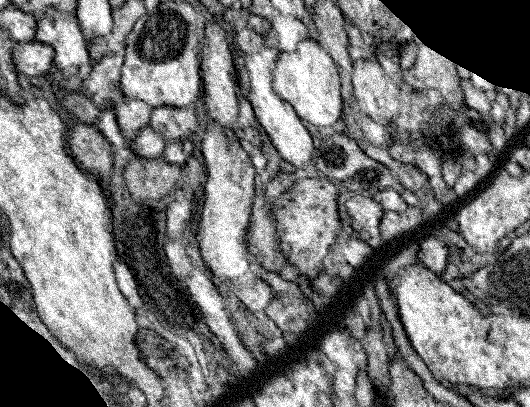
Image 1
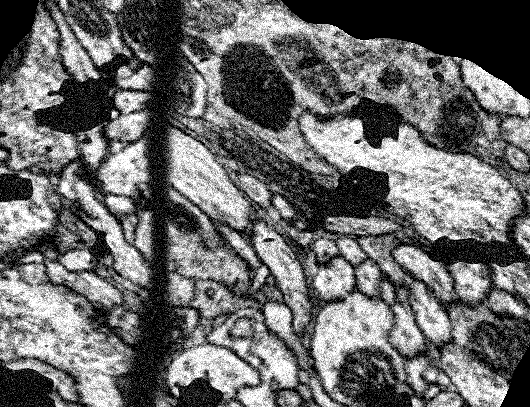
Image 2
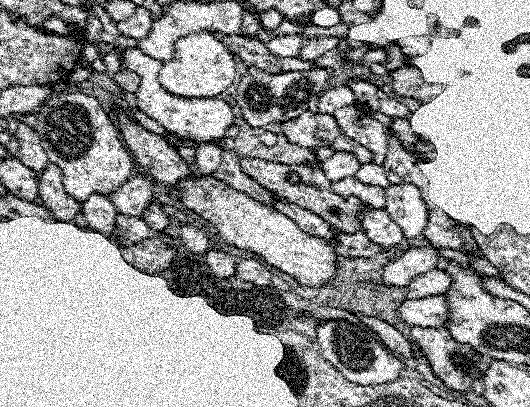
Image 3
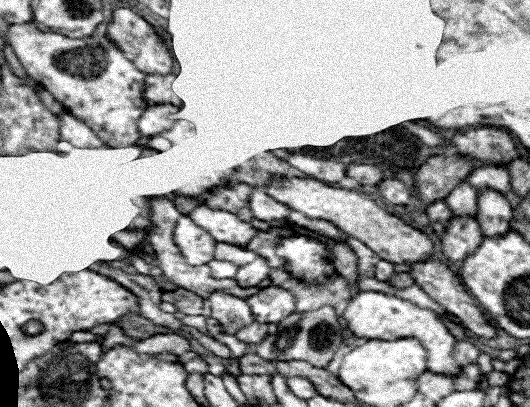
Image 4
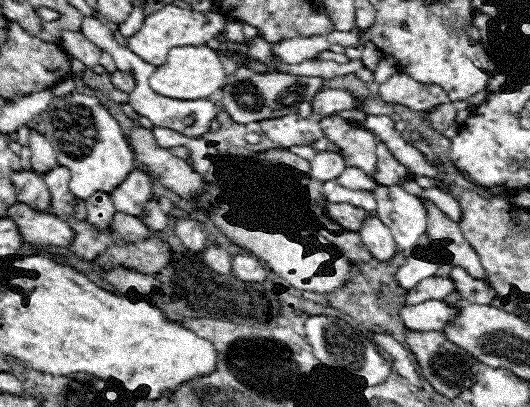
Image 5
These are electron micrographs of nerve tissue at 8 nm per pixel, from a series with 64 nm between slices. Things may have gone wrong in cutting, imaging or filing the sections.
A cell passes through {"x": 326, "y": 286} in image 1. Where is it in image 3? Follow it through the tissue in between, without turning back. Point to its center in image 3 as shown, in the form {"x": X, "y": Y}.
{"x": 380, "y": 228}

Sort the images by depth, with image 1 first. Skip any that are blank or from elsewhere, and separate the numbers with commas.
1, 4, 3, 5, 2

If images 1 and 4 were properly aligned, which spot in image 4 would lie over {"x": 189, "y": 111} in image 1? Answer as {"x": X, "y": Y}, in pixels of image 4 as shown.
{"x": 456, "y": 257}

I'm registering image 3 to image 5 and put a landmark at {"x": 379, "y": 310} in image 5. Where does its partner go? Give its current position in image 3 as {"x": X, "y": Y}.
{"x": 384, "y": 304}

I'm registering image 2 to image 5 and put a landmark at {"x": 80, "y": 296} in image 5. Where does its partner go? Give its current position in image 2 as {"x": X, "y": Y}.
{"x": 411, "y": 207}

